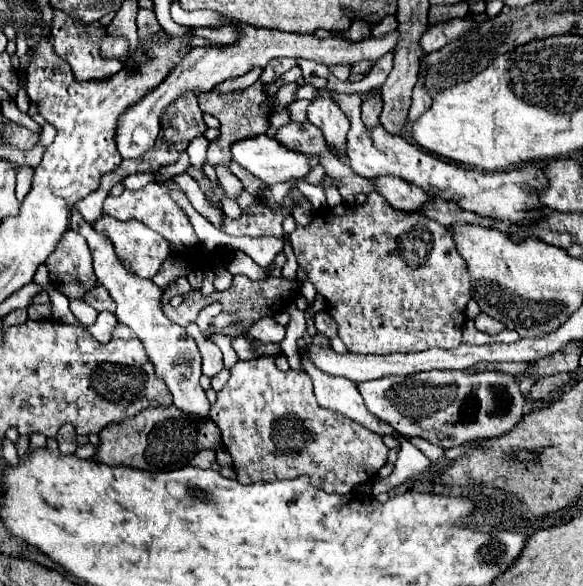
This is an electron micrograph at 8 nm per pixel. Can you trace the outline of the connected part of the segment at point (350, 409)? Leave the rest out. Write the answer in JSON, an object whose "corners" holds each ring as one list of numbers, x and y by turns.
{"corners":[[301,358,301,362,303,362,305,372,313,380,317,404,321,404,327,410,333,410,337,414,347,416,357,424,363,424,365,428,369,428,371,432,375,432,379,436,401,436,399,432,395,432,395,428,391,428,383,420,375,418,365,408,363,398,357,390,357,384,353,384,351,380,345,380,345,378,337,378,337,376,329,376,325,372,319,372,307,358]]}

